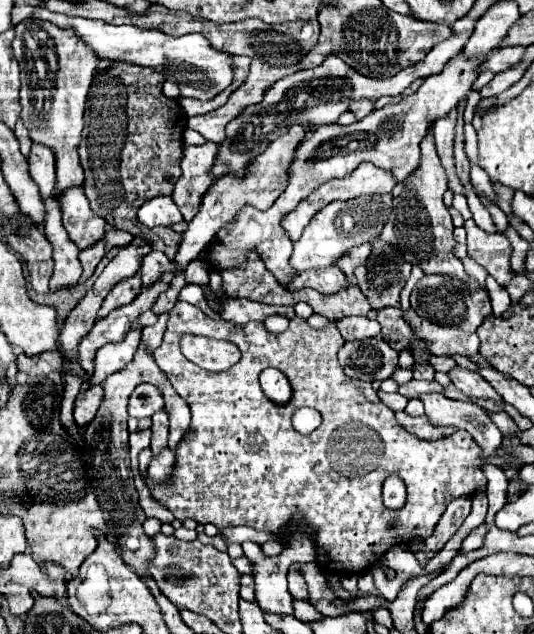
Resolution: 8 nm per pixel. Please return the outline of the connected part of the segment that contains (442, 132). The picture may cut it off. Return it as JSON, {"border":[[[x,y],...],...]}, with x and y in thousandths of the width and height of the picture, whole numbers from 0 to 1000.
{"border":[[[875,151],[863,155],[863,161],[848,170],[848,177],[841,177],[841,183],[830,183],[822,189],[815,189],[811,196],[811,211],[815,211],[815,230],[818,230],[818,243],[826,249],[826,259],[837,271],[841,281],[841,297],[856,306],[871,309],[871,293],[856,284],[852,274],[852,252],[848,252],[848,215],[852,215],[852,192],[856,192],[856,174],[863,164],[875,161]]]}

